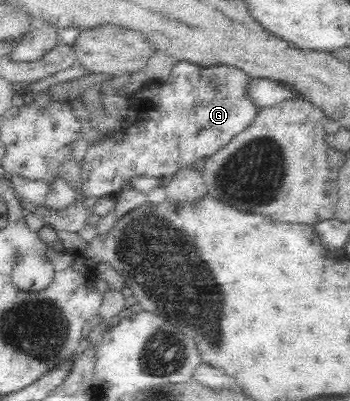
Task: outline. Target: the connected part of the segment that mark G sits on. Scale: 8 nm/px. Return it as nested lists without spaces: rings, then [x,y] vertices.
[[[180,60],[170,68],[166,81],[147,83],[131,95],[126,95],[126,115],[122,113],[118,117],[118,135],[110,137],[95,128],[96,137],[88,143],[81,163],[80,198],[116,198],[124,190],[133,189],[134,181],[140,177],[156,177],[158,180],[164,177],[169,180],[181,170],[190,169],[197,161],[211,159],[254,123],[261,107],[250,94],[253,78],[234,64],[197,64]]]

